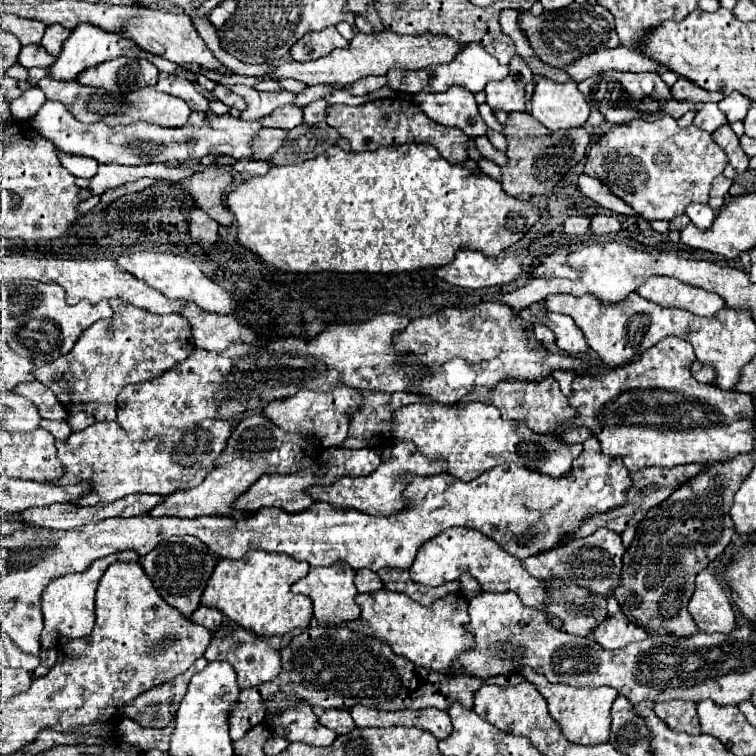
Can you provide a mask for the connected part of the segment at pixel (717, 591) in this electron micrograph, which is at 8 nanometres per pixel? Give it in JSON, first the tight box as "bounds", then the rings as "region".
{"bounds":[687,565,735,633],"region":[[[715,565],[697,575],[695,593],[687,605],[695,625],[705,633],[731,633],[735,627],[735,613],[727,591],[717,581]]]}

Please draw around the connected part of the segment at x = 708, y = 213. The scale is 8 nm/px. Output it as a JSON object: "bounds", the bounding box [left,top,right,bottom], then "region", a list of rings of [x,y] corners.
{"bounds":[685,203,715,229],"region":[[[701,203],[689,205],[689,209],[685,209],[685,213],[689,215],[691,223],[697,225],[699,229],[709,229],[713,219],[715,219],[715,213],[711,211],[711,207],[709,205],[701,205]]]}

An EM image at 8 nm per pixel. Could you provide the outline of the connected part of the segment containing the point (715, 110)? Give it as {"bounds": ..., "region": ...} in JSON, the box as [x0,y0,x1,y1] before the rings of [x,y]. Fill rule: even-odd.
{"bounds":[693,103,727,133],"region":[[[705,103],[699,111],[697,111],[697,115],[695,115],[695,119],[693,119],[693,125],[697,125],[699,129],[703,129],[703,131],[707,131],[707,133],[713,133],[715,129],[719,129],[721,125],[725,125],[727,123],[727,117],[725,117],[725,113],[717,107],[717,103]]]}

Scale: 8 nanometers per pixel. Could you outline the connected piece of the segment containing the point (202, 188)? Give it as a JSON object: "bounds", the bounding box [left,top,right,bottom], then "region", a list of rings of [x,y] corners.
{"bounds":[181,167,233,227],"region":[[[211,167],[195,173],[191,179],[181,181],[181,189],[193,197],[193,201],[219,225],[229,227],[233,223],[231,211],[223,205],[223,195],[231,185],[233,175],[229,169]]]}

